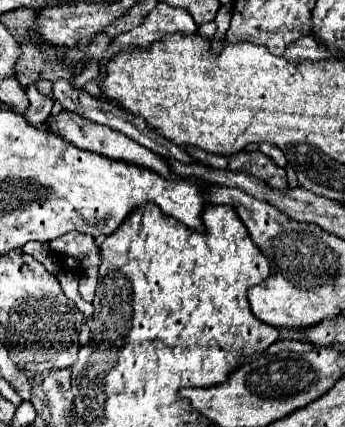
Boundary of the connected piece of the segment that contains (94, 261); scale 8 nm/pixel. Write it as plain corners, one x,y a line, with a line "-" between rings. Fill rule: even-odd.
66,233
64,237
58,237
50,243
52,251
58,259
74,257
80,261
80,265
86,269
90,265
100,265
100,249
94,245
92,235
82,233

